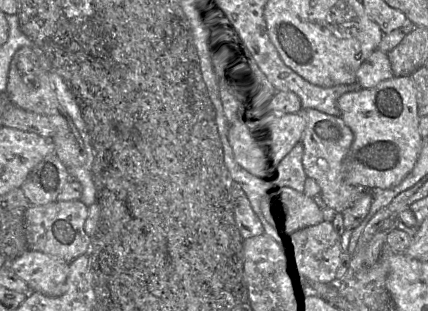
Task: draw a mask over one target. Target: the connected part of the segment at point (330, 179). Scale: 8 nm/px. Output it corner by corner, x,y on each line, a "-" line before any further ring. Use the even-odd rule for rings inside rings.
313,108
301,109
298,113
306,120
301,143
304,148
304,166
307,174
319,184
326,205
338,213
343,213
366,191
363,187
347,184
343,178
343,162
353,143
353,132
340,116
329,115

